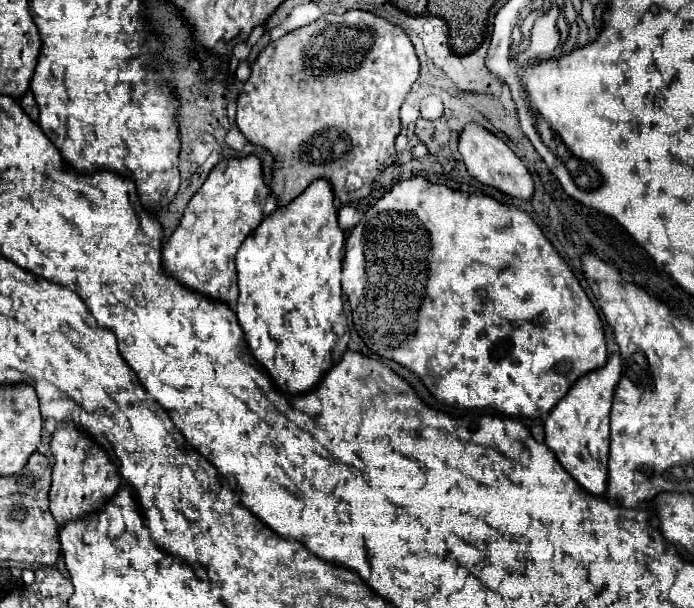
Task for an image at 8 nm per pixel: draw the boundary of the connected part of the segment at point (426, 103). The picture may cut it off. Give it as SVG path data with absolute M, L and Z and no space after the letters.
M427 96L421 100L419 104L419 110L421 110L421 116L427 118L427 120L437 120L443 116L443 102L437 98L437 96Z

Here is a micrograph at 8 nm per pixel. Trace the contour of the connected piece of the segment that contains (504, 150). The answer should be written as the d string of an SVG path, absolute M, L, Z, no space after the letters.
M471 122L465 126L465 130L459 136L459 152L461 152L461 158L465 162L469 176L475 178L477 182L491 186L517 200L531 200L531 196L535 192L533 178L531 178L529 170L525 168L525 164L521 162L521 158L501 138L497 138L483 126Z

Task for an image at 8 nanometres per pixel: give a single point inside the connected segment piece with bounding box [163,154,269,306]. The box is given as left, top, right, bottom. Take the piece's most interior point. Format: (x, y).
(200, 255)

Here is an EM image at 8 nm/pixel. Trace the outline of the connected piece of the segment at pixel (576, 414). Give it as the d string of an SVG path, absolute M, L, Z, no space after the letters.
M611 352L607 364L583 374L567 392L565 398L551 410L545 420L545 446L557 456L561 466L591 494L603 496L607 488L609 460L609 410L613 392L621 376L621 356Z

